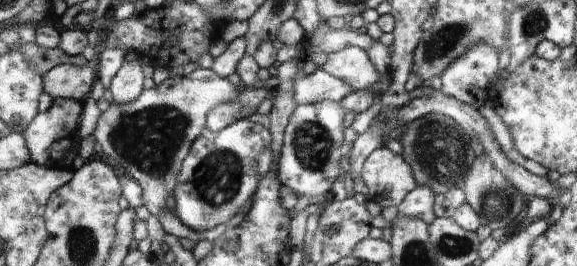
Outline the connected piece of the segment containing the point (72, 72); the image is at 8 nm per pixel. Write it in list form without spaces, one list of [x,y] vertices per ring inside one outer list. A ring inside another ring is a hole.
[[[59,64],[44,77],[44,90],[55,98],[73,98],[81,101],[90,95],[97,81],[97,71],[90,66]]]

